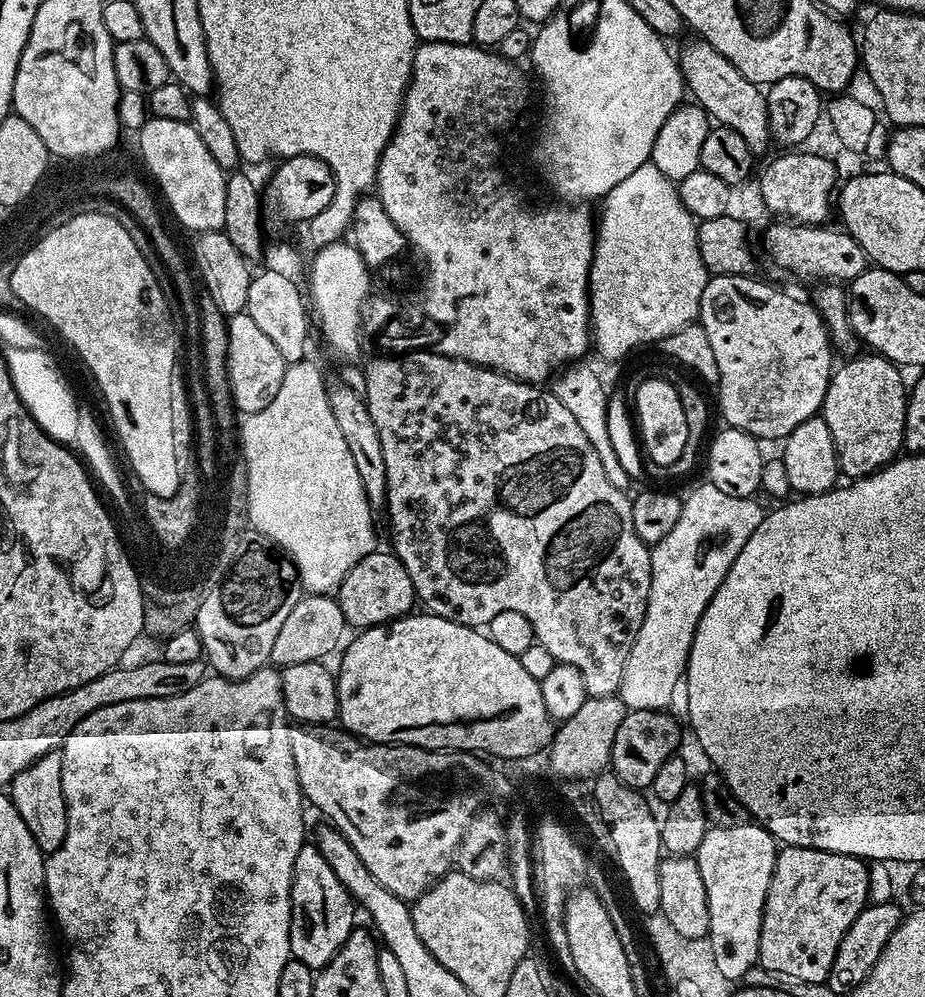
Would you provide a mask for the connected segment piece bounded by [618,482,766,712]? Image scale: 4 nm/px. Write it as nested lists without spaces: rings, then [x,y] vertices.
[[[701,482],[687,497],[683,497],[678,514],[678,522],[674,522],[674,530],[662,538],[662,542],[651,545],[652,581],[648,605],[642,626],[636,635],[634,646],[630,646],[630,654],[626,654],[626,666],[622,666],[622,682],[618,697],[628,710],[654,710],[659,712],[667,709],[676,688],[681,687],[682,677],[688,666],[690,646],[694,642],[694,634],[706,606],[714,598],[718,586],[726,578],[730,566],[742,554],[742,546],[758,530],[766,515],[760,509],[759,499],[743,496],[734,498],[730,494],[722,494],[718,486]]]

